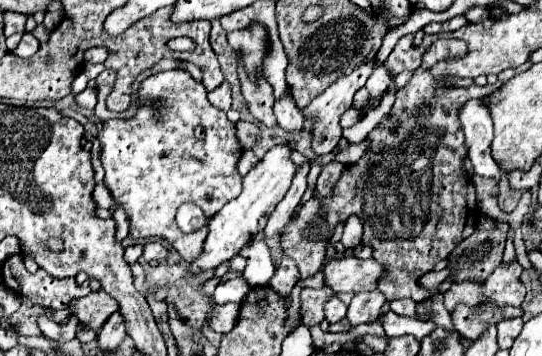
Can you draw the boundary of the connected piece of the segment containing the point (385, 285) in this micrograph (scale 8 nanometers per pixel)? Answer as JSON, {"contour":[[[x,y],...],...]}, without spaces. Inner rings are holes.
{"contour":[[[438,39],[428,49],[424,63],[414,71],[410,83],[396,93],[396,103],[390,115],[384,117],[380,125],[376,125],[368,133],[366,137],[366,141],[370,143],[368,153],[362,155],[356,163],[348,165],[342,171],[342,177],[338,179],[338,183],[334,185],[334,193],[320,201],[322,217],[326,219],[326,229],[322,233],[320,229],[304,231],[306,239],[330,239],[338,223],[344,223],[350,215],[360,217],[364,225],[362,243],[370,245],[374,249],[372,257],[388,267],[386,277],[382,277],[380,281],[380,291],[384,293],[388,301],[402,299],[402,297],[424,301],[426,297],[432,297],[436,291],[426,291],[424,287],[420,287],[420,279],[426,273],[434,271],[434,265],[446,259],[452,253],[452,249],[474,231],[474,225],[476,225],[478,203],[476,203],[474,185],[470,177],[466,177],[466,169],[464,169],[468,147],[464,143],[464,131],[462,131],[458,113],[470,99],[484,97],[492,93],[496,87],[472,85],[472,87],[460,87],[460,89],[442,89],[440,85],[436,85],[434,77],[429,72],[436,61],[457,59],[466,55],[467,51],[466,42],[458,39]],[[420,107],[430,107],[430,117],[418,117],[416,109]]]}

